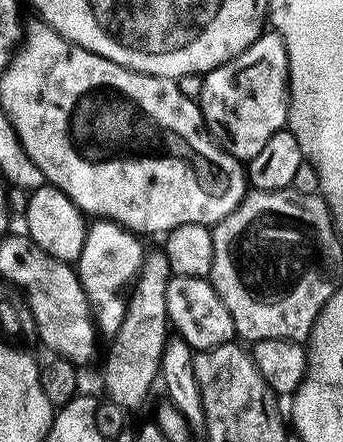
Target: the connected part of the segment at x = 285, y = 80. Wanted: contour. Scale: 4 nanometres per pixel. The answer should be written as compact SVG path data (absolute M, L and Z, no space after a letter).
M264 31L232 61L218 65L204 76L201 95L197 98L207 132L220 147L238 161L248 162L277 130L287 125L289 74L285 43L274 31Z

